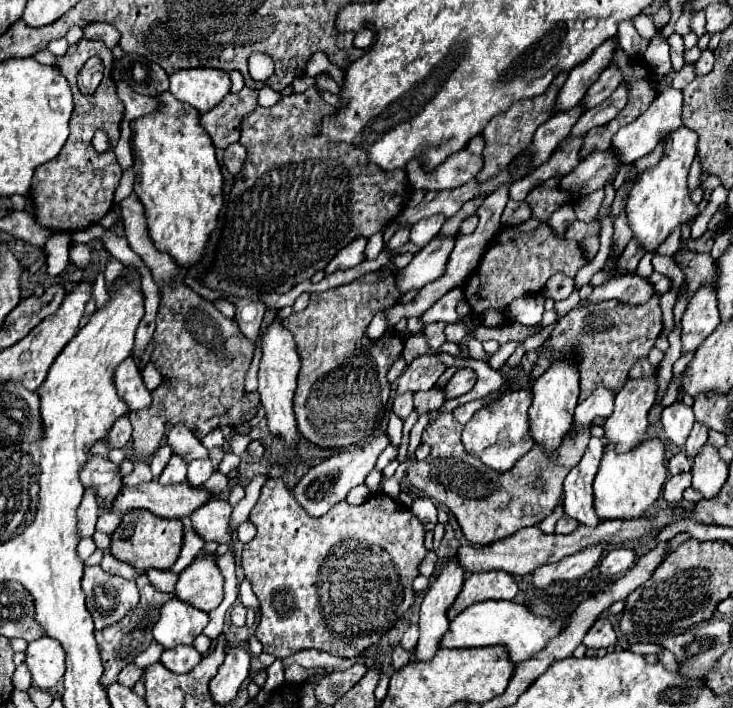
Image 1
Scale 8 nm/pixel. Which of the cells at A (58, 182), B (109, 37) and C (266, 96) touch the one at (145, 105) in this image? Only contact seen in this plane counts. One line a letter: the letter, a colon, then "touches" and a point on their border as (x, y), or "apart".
A: touches (120, 100)
B: apart
C: apart

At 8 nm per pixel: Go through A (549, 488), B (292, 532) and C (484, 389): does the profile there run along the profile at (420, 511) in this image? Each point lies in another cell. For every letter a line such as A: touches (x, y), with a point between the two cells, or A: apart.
A: touches (428, 497)
B: touches (417, 518)
C: apart

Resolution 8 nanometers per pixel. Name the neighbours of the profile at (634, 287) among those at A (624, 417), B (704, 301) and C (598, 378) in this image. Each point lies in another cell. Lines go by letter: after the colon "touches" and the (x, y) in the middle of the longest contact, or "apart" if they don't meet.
A: apart
B: apart
C: touches (619, 301)

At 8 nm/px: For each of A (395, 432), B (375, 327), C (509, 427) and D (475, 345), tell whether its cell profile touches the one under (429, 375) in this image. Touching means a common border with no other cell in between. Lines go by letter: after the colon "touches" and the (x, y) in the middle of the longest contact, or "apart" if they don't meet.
A: apart
B: apart
C: apart
D: apart

